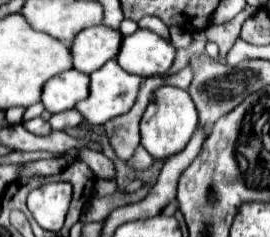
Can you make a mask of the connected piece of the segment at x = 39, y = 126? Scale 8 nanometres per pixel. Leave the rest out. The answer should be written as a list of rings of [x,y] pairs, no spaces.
[[[43,118],[27,120],[27,122],[23,122],[23,128],[29,130],[29,132],[33,132],[33,134],[37,134],[37,136],[45,136],[45,134],[51,132],[51,126],[49,126],[47,120],[43,120]]]

